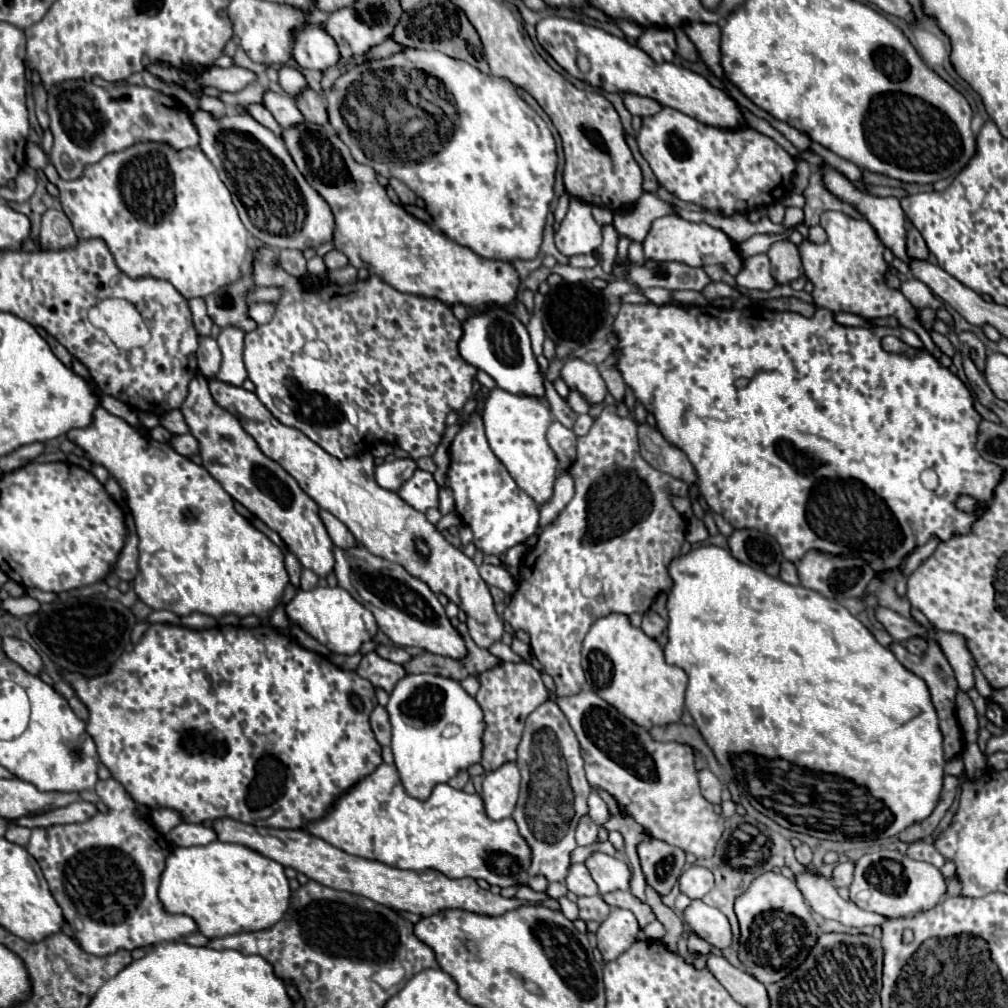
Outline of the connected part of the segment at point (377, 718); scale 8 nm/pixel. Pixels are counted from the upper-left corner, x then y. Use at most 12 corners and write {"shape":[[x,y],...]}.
{"shape":[[383,706],[371,712],[371,728],[381,746],[391,742],[389,716]]}

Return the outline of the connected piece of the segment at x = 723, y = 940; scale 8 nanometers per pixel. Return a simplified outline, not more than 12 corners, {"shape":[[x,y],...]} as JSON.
{"shape":[[693,900],[685,924],[711,946],[725,950],[733,932],[725,914]]}

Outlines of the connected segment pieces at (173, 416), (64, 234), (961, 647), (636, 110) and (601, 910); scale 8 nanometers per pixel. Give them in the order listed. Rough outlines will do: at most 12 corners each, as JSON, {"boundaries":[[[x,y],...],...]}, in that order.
{"boundaries":[[[180,409],[162,416],[160,424],[175,435],[190,431]],[[47,210],[41,222],[41,248],[77,246],[69,218]],[[949,632],[931,634],[963,692],[975,686],[973,656],[965,638]],[[623,94],[623,104],[641,118],[663,108],[657,100]],[[601,896],[577,900],[579,918],[603,922],[609,904]]]}

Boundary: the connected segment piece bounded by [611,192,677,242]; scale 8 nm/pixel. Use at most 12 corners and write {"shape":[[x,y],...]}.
{"shape":[[645,192],[633,212],[615,212],[619,236],[643,242],[651,222],[677,214],[669,202]]}

